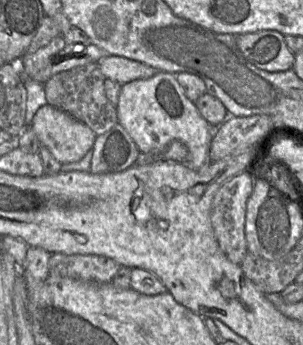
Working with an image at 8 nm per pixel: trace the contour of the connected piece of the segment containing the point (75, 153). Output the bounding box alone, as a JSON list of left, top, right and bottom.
[30,104,96,164]

